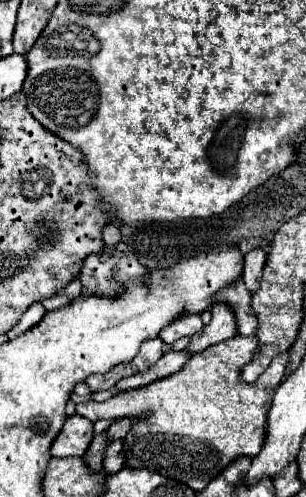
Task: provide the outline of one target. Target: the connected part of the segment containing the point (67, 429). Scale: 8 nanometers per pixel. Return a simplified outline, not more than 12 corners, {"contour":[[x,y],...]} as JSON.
{"contour":[[68,417],[50,447],[52,457],[82,457],[92,421]]}

